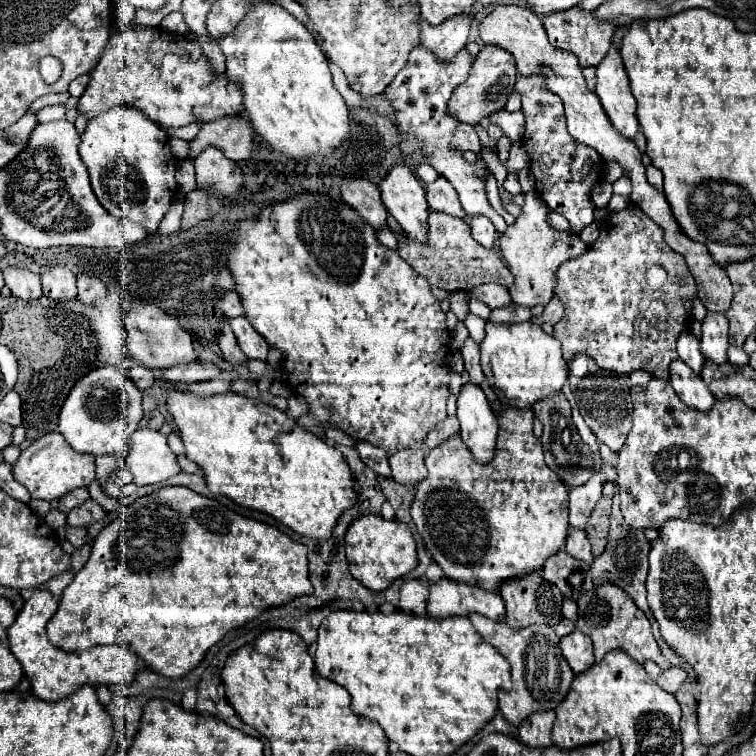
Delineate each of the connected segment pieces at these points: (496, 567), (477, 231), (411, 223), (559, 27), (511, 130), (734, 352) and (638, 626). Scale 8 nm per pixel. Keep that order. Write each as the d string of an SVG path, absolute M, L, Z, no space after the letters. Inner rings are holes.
M503 405L497 419L499 437L495 459L487 465L479 465L459 435L447 439L427 455L425 465L429 469L429 477L415 487L417 493L411 505L411 517L417 531L445 577L451 581L479 585L485 591L499 591L499 587L513 577L525 577L537 569L541 571L545 561L565 545L569 533L567 485L563 485L559 475L551 471L543 459L541 441L533 435L533 411L507 409ZM477 511L481 511L483 519L477 519Z
M471 217L471 219L469 219L469 225L471 225L473 237L475 237L479 243L483 243L485 247L493 247L495 227L493 227L493 223L491 223L487 217Z
M395 165L381 181L379 189L387 211L395 217L407 237L425 243L429 205L423 183L409 171L407 165Z
M573 7L569 11L547 15L543 19L543 27L547 31L549 43L557 49L573 53L579 61L579 67L583 69L583 67L597 67L601 59L607 55L607 51L611 49L611 37L613 37L613 31L617 29L617 23L599 21L595 19L593 11L581 11L579 7Z
M503 109L499 113L493 113L489 119L493 119L497 125L501 125L505 135L511 141L519 141L521 139L521 135L523 135L523 113L521 111L509 113L509 111Z
M729 347L729 363L747 365L749 363L749 355L743 351L743 347Z
M599 585L591 593L585 593L577 601L579 607L579 619L577 619L577 629L591 637L593 647L595 647L595 661L599 663L609 651L621 649L625 651L633 661L645 663L645 661L655 661L661 669L669 669L671 663L661 655L655 637L651 633L651 623L645 617L645 613L627 597L617 585Z

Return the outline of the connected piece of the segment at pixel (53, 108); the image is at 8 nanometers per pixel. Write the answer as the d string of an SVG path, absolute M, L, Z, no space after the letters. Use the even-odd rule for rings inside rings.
M49 105L43 107L41 111L37 111L37 117L41 123L51 121L51 119L63 119L65 117L65 105Z

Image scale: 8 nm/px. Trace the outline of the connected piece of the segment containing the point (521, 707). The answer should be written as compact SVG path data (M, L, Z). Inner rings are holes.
M471 617L475 631L483 637L485 643L493 645L511 665L511 691L499 691L499 711L503 717L519 727L531 713L555 709L571 689L573 673L559 649L559 637L553 629L545 625L533 625L531 629L511 629L507 623L495 625L495 621L487 621L487 617Z

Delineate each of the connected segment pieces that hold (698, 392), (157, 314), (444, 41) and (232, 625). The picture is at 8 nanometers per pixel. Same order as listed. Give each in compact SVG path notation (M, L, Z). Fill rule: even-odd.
M675 359L669 367L671 371L671 387L675 389L675 393L679 395L681 401L685 401L685 405L689 405L691 409L697 409L701 413L711 411L715 397L711 397L711 391L707 389L707 385L703 385L701 377L697 373L693 373L691 367L687 367L683 361Z
M133 303L133 309L127 315L127 331L129 331L127 347L131 357L149 369L167 369L177 363L197 361L197 353L193 349L193 337L179 327L175 317L163 313L159 307L151 303Z
M453 17L443 25L427 25L421 19L421 45L437 55L437 61L449 63L467 43L471 17Z
M161 487L159 491L145 495L143 499L137 499L137 503L133 503L131 507L137 509L135 515L131 515L127 519L115 519L113 523L109 523L99 533L99 537L95 539L95 543L91 547L91 557L89 557L87 565L75 575L71 585L65 589L63 601L59 603L57 613L47 623L47 635L55 647L69 651L69 653L81 653L81 651L97 647L97 645L113 645L113 643L127 645L137 657L141 657L159 675L165 675L169 679L181 679L191 669L195 669L203 661L205 653L215 643L219 643L229 631L235 631L235 629L243 627L245 623L253 621L265 609L279 607L279 605L289 603L295 597L313 593L313 585L311 585L309 575L307 575L307 547L291 541L285 533L281 533L279 529L275 529L271 525L265 525L265 523L255 521L255 519L241 517L235 511L227 509L225 505L221 505L209 497L203 497L203 495L199 495L187 487Z

